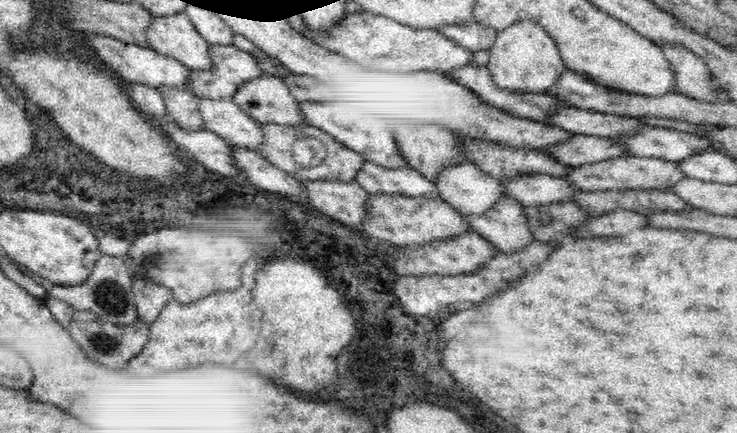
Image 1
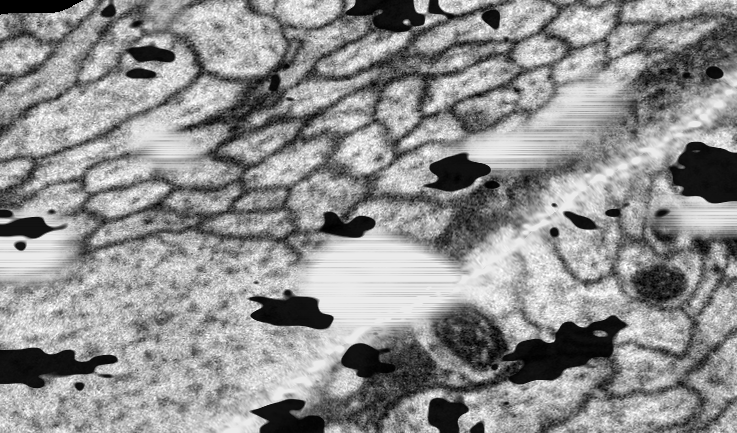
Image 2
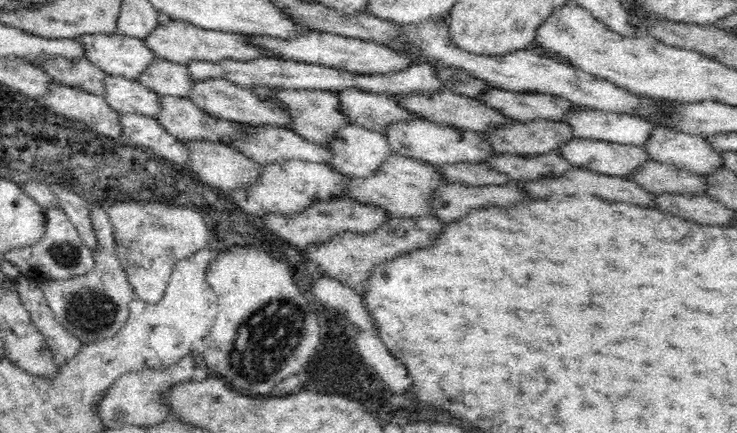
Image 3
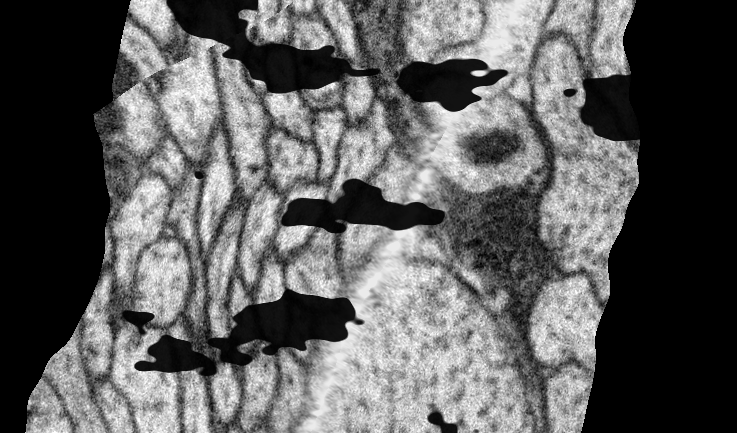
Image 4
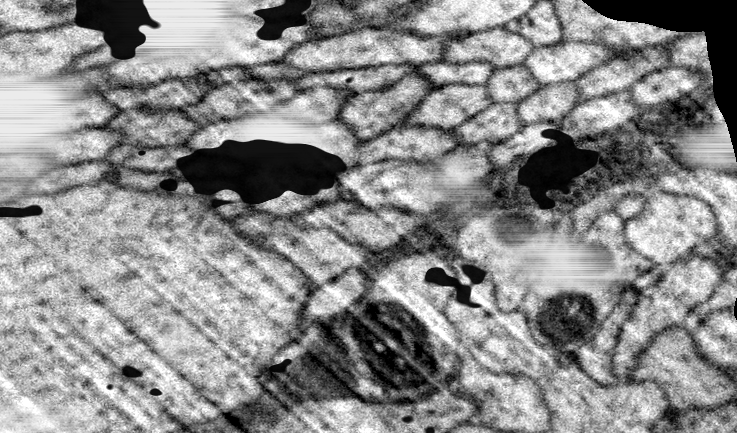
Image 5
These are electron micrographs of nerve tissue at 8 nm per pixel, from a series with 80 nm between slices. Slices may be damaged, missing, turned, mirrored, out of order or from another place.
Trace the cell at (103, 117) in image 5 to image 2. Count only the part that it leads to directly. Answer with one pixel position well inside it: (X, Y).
(124, 171)

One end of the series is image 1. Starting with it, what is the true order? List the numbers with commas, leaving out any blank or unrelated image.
1, 4, 2, 3, 5

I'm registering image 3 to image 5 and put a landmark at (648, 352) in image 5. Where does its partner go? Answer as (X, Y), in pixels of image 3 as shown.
(12, 340)

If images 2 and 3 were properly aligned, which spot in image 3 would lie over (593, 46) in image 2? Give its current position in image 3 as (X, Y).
(126, 82)

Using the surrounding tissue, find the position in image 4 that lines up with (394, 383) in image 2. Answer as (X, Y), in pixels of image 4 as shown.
(518, 244)

